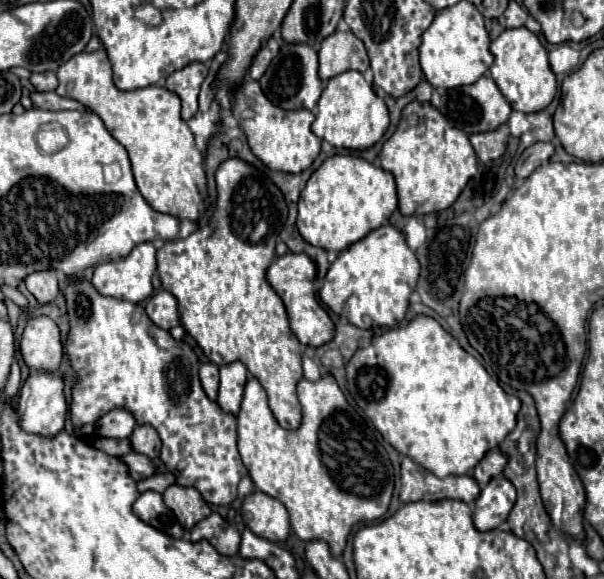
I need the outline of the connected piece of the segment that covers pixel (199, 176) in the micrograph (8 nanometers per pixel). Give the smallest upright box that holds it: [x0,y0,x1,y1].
[58,47,210,223]

